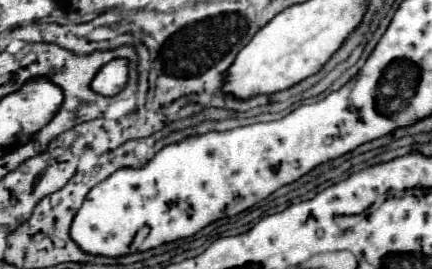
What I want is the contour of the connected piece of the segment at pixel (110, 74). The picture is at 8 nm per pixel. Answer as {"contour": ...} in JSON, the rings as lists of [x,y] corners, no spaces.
{"contour":[[[115,59],[95,75],[91,87],[103,95],[115,95],[125,87],[125,83],[127,83],[127,61]]]}

